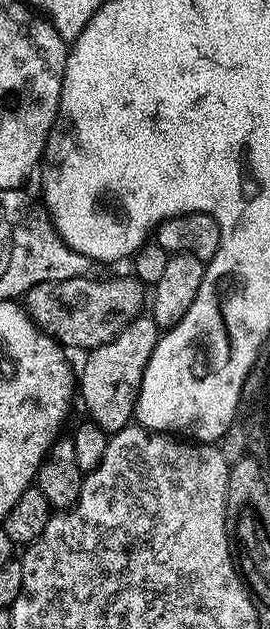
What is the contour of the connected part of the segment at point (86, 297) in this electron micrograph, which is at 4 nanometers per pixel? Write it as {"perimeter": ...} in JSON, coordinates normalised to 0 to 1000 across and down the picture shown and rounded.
{"perimeter":[[[319,437],[230,447],[163,447],[89,467],[85,483],[148,523],[185,529],[230,550],[274,548],[326,558],[426,539],[470,514],[526,502],[544,485],[544,459],[489,437],[467,440],[344,440]]]}

